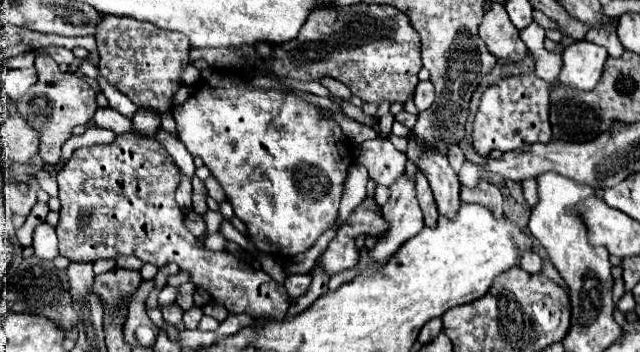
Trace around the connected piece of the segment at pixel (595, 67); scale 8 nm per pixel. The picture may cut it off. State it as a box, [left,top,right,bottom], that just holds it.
[558,41,608,91]

